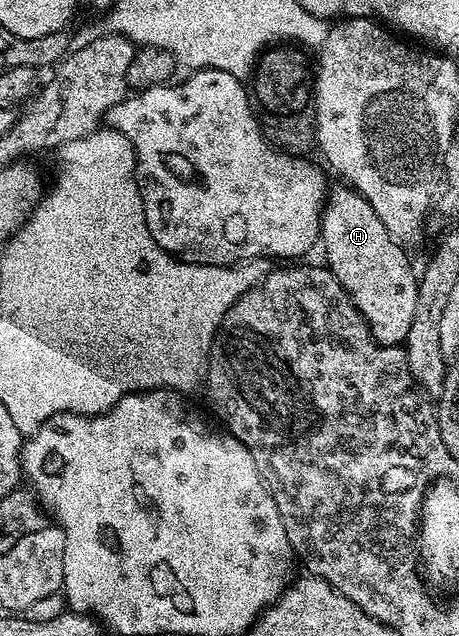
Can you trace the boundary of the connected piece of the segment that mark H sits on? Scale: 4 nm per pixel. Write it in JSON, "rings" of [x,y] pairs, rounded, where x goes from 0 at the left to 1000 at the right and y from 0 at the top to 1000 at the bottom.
{"rings":[[[743,292],[721,294],[702,330],[699,388],[710,388],[708,420],[749,450],[758,469],[776,481],[780,492],[804,513],[810,531],[824,541],[882,542],[889,517],[898,513],[898,494],[906,494],[906,469],[911,467],[913,436],[906,421],[893,417],[893,403],[882,388],[845,368],[837,349],[819,343],[819,330],[786,308],[776,296]]]}

